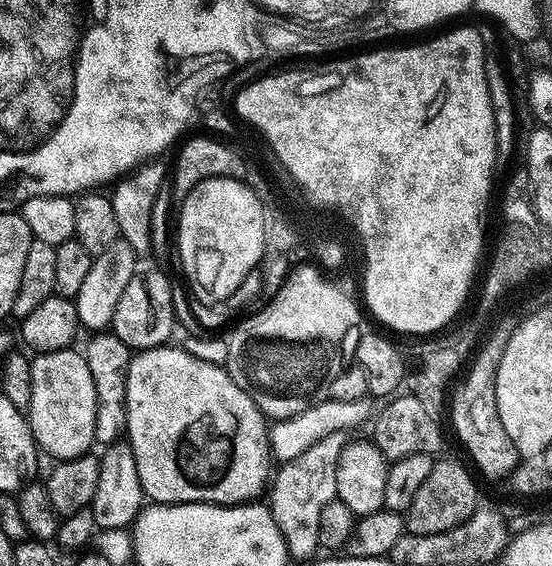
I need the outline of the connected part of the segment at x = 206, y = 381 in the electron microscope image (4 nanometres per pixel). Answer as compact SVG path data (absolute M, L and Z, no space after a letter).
M168 343L159 345L155 349L140 349L134 354L127 368L127 427L125 441L131 445L133 457L137 465L137 477L141 481L144 498L164 505L189 505L192 503L206 503L209 505L241 505L259 499L268 488L273 477L273 454L271 451L271 438L269 436L269 421L263 412L233 383L222 365L205 363L205 359L197 359L197 355L189 355L189 351Z

